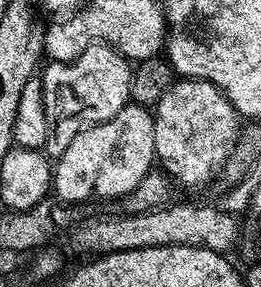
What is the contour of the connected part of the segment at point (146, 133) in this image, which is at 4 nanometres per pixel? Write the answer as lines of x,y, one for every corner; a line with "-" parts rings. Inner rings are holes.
129,103
125,107
121,107
121,111
117,111
117,115
113,115
113,119
105,119
96,125
90,125
88,129
82,129
77,135
73,135
73,143
69,143
69,147
65,147
65,151
54,162
53,165
53,191
59,199
65,203
84,203
89,197
115,197
122,198
123,194
131,193
141,183
141,179
145,179
147,173
152,172
153,166
156,164
155,156
155,119
152,110
145,105
137,105

